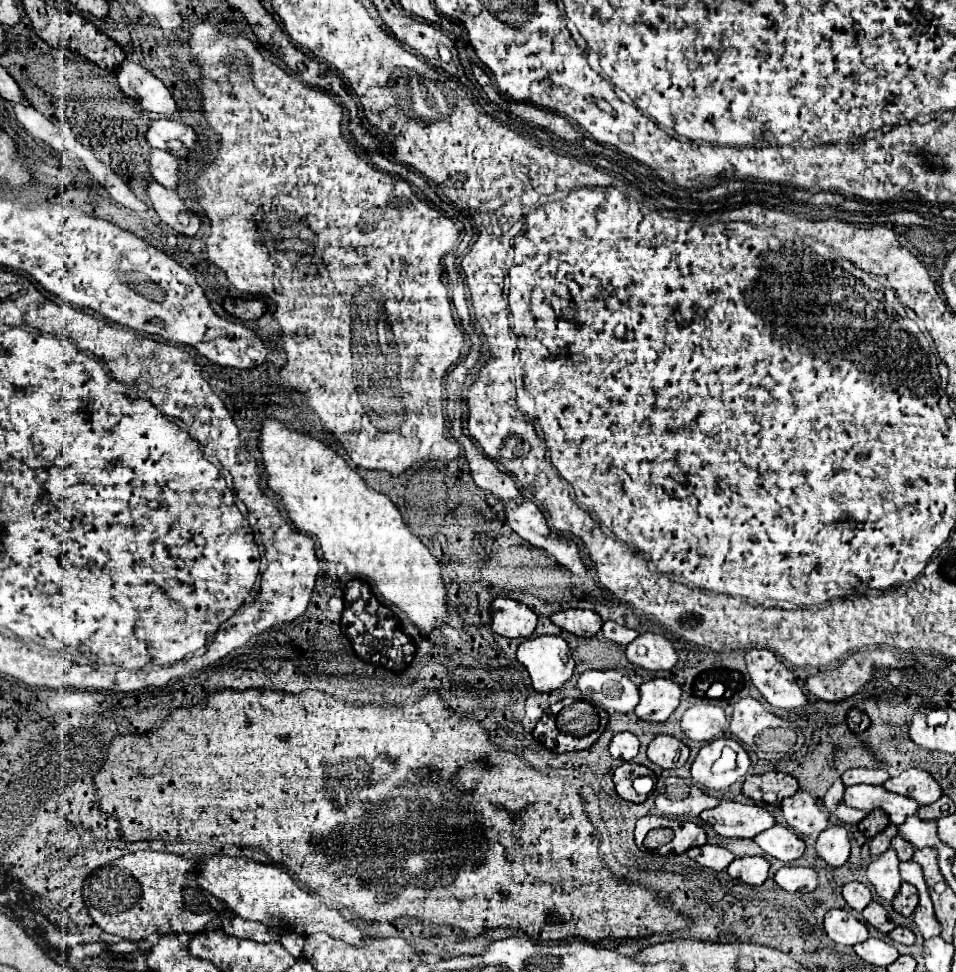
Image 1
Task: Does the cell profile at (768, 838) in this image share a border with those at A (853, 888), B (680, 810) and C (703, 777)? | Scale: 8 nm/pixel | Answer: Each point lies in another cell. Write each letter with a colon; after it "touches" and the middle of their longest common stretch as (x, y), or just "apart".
A: apart
B: apart
C: apart

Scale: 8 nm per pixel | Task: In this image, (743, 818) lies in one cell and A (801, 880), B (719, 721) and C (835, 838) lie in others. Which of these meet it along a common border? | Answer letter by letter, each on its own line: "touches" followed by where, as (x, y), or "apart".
A: apart
B: apart
C: apart

